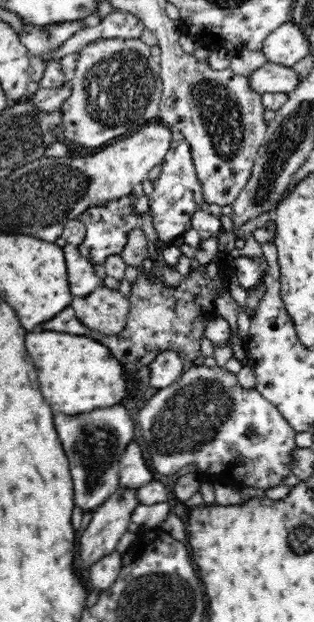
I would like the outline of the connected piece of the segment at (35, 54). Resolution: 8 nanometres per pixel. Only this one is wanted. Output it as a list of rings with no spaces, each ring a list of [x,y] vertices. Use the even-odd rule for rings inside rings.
[[[75,21],[62,24],[47,25],[42,28],[26,26],[20,33],[20,42],[28,49],[30,57],[34,60],[58,48],[75,32],[86,28],[83,22]]]

